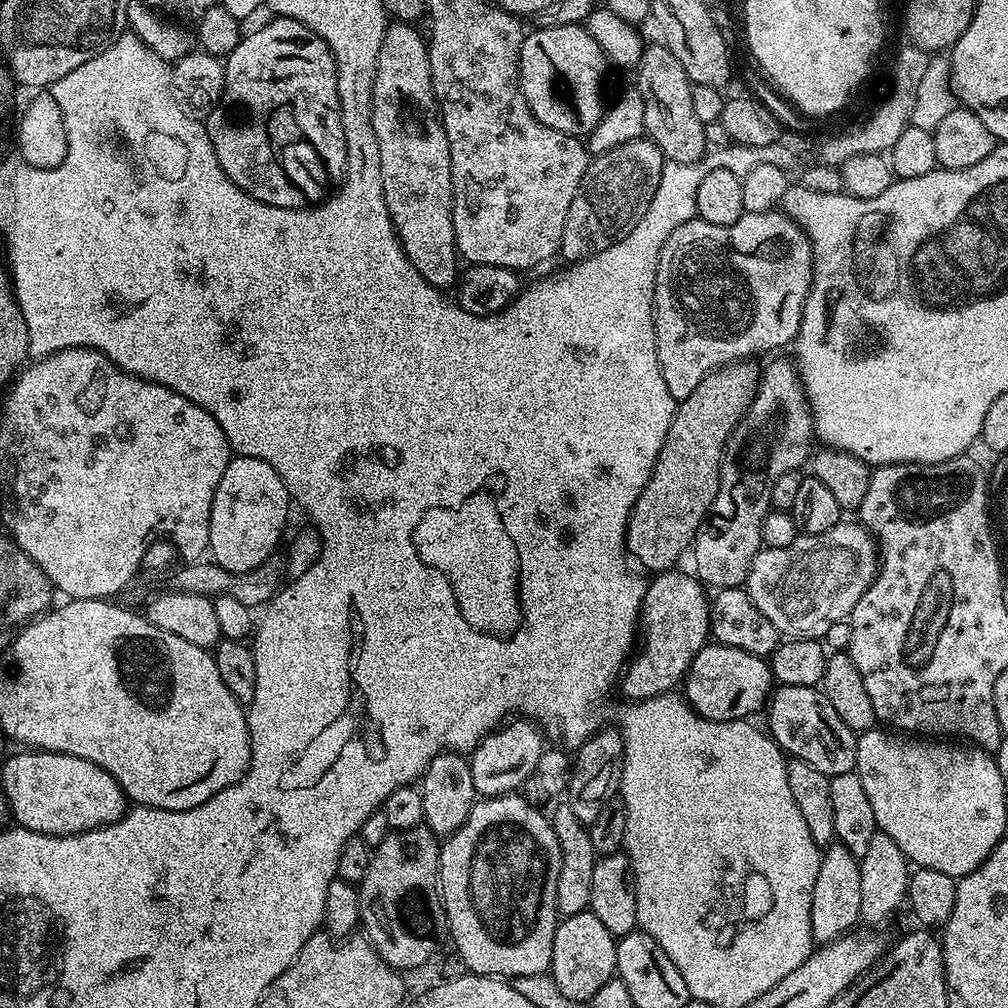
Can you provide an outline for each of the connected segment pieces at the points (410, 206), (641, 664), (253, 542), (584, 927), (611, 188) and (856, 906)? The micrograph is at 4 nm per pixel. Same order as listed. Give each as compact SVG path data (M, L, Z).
M392 22L384 32L382 38L382 50L378 50L378 66L376 67L376 77L374 78L374 90L372 91L372 125L374 134L378 138L378 150L380 151L380 169L382 170L382 190L384 191L384 201L388 207L388 212L392 216L392 227L396 230L396 236L404 247L406 258L430 282L430 286L441 290L448 290L455 285L458 279L458 253L456 250L456 239L454 238L454 222L452 221L452 167L450 166L450 142L446 142L446 130L442 126L438 115L438 105L436 95L432 89L432 79L430 78L430 58L428 57L428 41L416 29L417 25L412 22Z
M680 571L662 572L647 581L644 600L640 603L638 625L642 633L642 643L618 680L618 692L620 688L625 701L646 700L650 696L660 696L663 692L679 689L698 650L709 643L709 593L695 575L687 576Z
M233 455L232 461L226 466L226 474L222 474L222 482L218 482L218 486L214 490L214 498L212 499L212 509L210 510L210 538L208 539L208 552L211 559L218 565L222 566L228 572L249 572L258 566L262 566L262 562L266 562L269 556L277 551L276 547L280 544L280 535L284 532L284 527L288 524L288 504L290 508L290 497L286 486L282 482L282 478L278 478L278 474L274 474L274 466L270 466L266 462L262 462L262 458L254 458L253 456L237 456Z
M590 910L563 917L556 925L550 969L550 975L554 978L558 990L562 990L562 994L566 994L566 998L571 1000L592 1001L594 994L598 994L598 990L602 990L602 986L606 986L606 982L610 982L617 975L616 942L617 937L612 936L610 930L606 930L606 926L602 926L602 921Z
M647 138L626 142L606 154L595 157L589 163L586 174L578 186L578 194L574 194L574 202L570 202L570 211L566 213L566 227L562 230L559 259L564 259L564 262L584 260L587 256L598 254L614 246L614 242L626 238L626 234L630 234L630 230L634 230L634 226L642 222L642 214L650 210L650 202L654 202L654 192L658 190L665 163L662 150Z
M832 842L823 849L818 878L814 878L814 894L810 902L810 930L817 945L829 944L839 936L849 935L855 924L861 923L862 870L857 856L850 854L846 846Z

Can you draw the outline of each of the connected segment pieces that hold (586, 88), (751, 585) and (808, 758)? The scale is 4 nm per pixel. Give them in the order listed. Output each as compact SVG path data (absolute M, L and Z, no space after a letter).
M571 24L557 28L536 28L525 35L520 51L520 89L538 122L550 126L550 130L565 132L571 136L587 137L598 126L606 107L606 96L600 91L604 88L604 71L610 68L604 51L590 38L584 24Z
M841 522L822 534L797 535L790 546L761 547L748 571L746 587L754 606L770 618L781 637L820 640L839 620L851 617L877 567L878 549L872 533L859 522Z
M779 685L773 691L766 705L767 712L768 725L766 725L766 731L768 735L776 741L780 751L787 754L791 759L808 763L828 777L846 774L855 769L857 733L852 732L850 726L846 726L846 722L842 722L842 718L838 718L834 706L830 706L830 698L826 698L826 694L819 687Z

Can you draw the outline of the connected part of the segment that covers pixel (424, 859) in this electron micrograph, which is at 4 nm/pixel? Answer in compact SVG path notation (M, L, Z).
M427 826L401 832L389 831L386 839L373 851L370 870L366 870L366 878L358 885L363 935L391 968L407 970L433 959L440 943L449 935L444 900L440 896L441 843L441 837L431 832Z

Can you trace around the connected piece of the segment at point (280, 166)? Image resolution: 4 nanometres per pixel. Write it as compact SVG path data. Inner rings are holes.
M276 16L272 18L269 24L264 24L261 28L256 28L252 33L241 35L240 41L234 46L234 50L229 53L226 59L223 61L225 70L225 86L224 92L221 95L219 102L216 104L215 108L208 113L206 117L206 127L208 129L208 137L210 142L214 146L214 154L218 158L218 162L222 166L222 170L230 178L230 182L234 182L237 186L243 190L243 192L248 192L254 198L258 198L262 202L266 202L270 206L278 206L279 208L306 208L309 207L327 197L330 192L330 187L328 188L328 183L333 180L333 182L339 182L344 179L344 171L348 167L348 151L346 150L346 138L342 134L342 122L340 121L340 103L338 102L338 86L336 85L336 63L332 57L331 50L326 46L326 42L322 38L318 38L318 34L314 34L306 26L302 26L302 22L297 20L291 20L285 16Z

